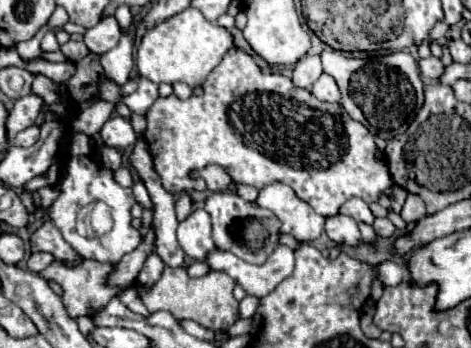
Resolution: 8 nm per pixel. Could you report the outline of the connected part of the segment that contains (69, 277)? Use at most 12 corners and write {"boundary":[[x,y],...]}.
{"boundary":[[54,260],[40,272],[64,290],[68,314],[90,316],[118,294],[112,264]]}

